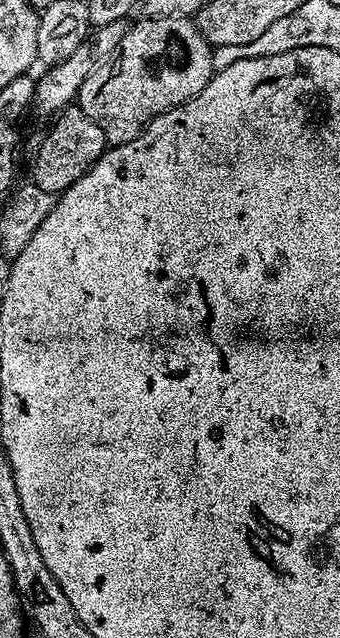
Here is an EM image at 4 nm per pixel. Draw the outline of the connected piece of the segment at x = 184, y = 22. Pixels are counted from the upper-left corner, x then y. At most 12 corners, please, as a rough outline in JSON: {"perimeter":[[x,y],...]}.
{"perimeter":[[178,17],[186,67],[144,63],[142,31],[92,71],[76,103],[107,146],[191,101],[216,70],[214,49]]}

